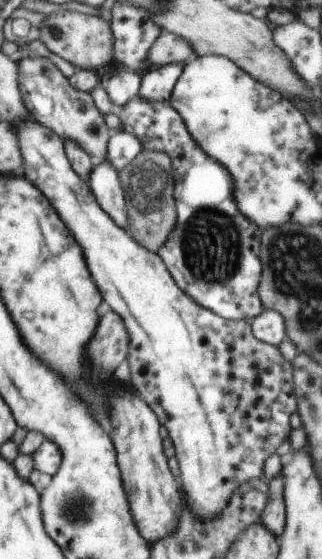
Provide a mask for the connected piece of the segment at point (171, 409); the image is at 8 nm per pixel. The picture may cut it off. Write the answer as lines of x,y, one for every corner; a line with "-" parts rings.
34,118
21,121
19,123
19,150
23,159
24,178
28,178
30,182
36,182
36,188
44,190
44,194
48,194
48,202
52,202
52,206
56,206
56,210
60,210
60,218
64,218
64,222
68,222
68,230
72,230
72,234
76,234
76,242
80,242
80,246
84,246
84,254
88,254
88,266
92,266
92,278
96,278
96,286
100,286
100,294
104,294
104,302
124,322
129,339
127,359
130,365
131,386
144,398
150,409
156,414
156,417
160,418
160,423
168,429
169,438
175,447
175,457
180,465
181,487
185,493
188,510
203,521
223,513
227,509
232,494
243,483
262,476
264,460
270,454
274,454
278,450
278,446
290,434
290,414
296,410
295,384
292,384
292,374
295,374
295,372
292,372
292,364
284,359
278,347
268,345
256,339
254,332
250,330
248,320
232,321
221,318
214,311
199,306
194,299
191,299
175,282
171,272
167,270
163,259
156,252
147,250
140,243
136,243
127,234
126,230
116,224
115,220
103,210
95,198
88,180
84,180
74,170
74,166
72,166
72,163
67,158
66,143
54,131
43,126
42,123
34,120

